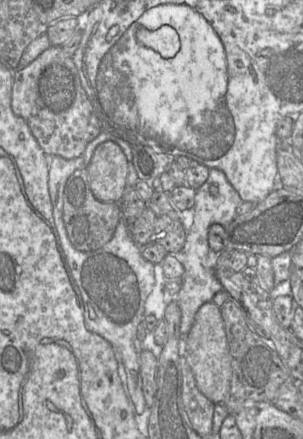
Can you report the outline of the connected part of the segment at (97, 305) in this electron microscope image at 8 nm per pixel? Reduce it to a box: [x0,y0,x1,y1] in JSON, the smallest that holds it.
[45,155,156,416]

